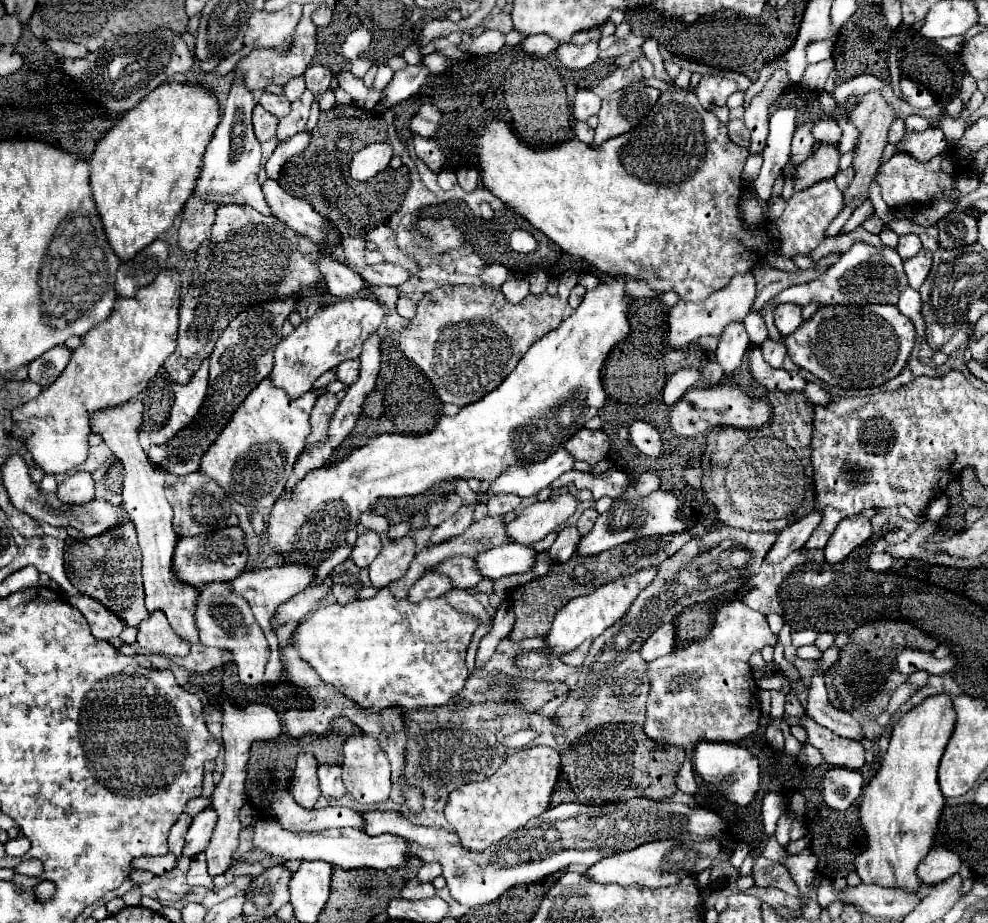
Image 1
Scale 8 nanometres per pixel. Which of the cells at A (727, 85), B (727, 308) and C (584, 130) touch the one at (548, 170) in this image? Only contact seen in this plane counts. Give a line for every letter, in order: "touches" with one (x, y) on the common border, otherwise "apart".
A: touches (699, 102)
B: touches (717, 290)
C: touches (581, 140)

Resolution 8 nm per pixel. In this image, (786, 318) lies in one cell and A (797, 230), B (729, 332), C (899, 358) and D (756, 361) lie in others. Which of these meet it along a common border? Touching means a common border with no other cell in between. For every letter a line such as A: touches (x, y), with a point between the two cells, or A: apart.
A: apart
B: apart
C: touches (793, 331)
D: apart

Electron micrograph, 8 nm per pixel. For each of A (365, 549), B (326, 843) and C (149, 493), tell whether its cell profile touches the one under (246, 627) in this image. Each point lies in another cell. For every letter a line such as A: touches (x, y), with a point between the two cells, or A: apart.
A: apart
B: apart
C: touches (194, 617)

